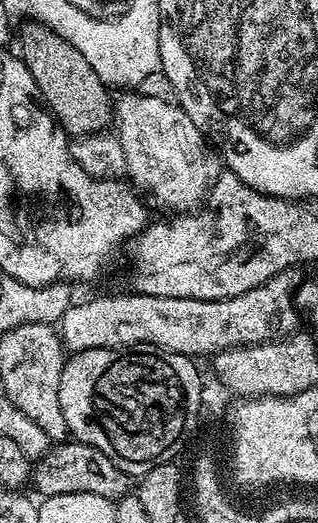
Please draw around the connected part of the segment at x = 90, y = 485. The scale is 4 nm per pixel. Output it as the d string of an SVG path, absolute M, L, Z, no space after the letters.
M61 442L50 447L49 453L42 460L36 461L31 468L31 484L41 491L42 497L59 494L99 494L111 501L118 501L130 495L131 477L123 471L116 460L107 458L95 446L76 442Z

